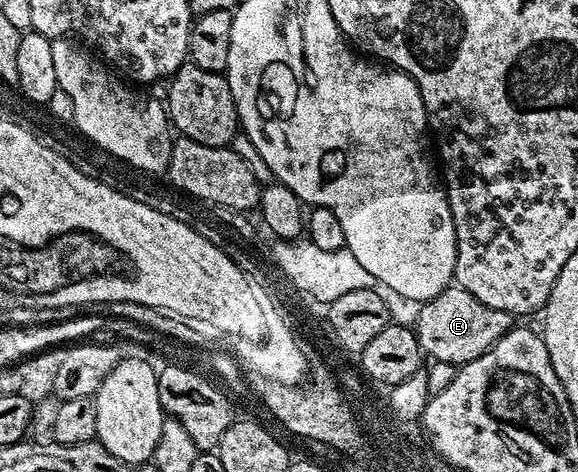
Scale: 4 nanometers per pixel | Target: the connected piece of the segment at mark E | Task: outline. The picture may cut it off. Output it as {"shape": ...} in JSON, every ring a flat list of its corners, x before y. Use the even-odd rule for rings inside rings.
{"shape":[[455,283,434,295,434,299,423,302,419,309,414,328,421,350,427,356,429,353,433,362,441,361,457,367,481,357,514,325,513,314,486,307,486,303,474,299,470,291]]}

